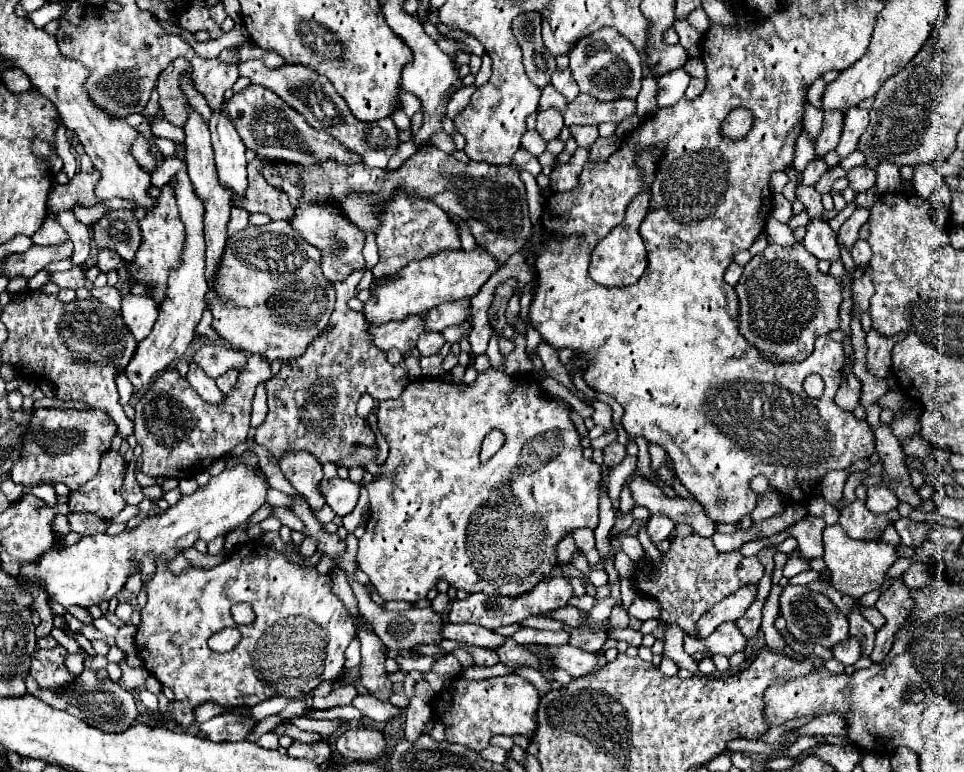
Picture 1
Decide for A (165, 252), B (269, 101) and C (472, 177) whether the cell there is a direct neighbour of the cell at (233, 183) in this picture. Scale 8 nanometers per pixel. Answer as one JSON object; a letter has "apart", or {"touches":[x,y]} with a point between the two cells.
{"A":"apart","B":{"touches":[235,128]},"C":{"touches":[246,186]}}

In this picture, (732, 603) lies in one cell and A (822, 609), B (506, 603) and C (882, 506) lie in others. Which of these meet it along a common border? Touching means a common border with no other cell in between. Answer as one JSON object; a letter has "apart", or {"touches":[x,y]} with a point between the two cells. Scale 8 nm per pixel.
{"A":"apart","B":"apart","C":"apart"}

